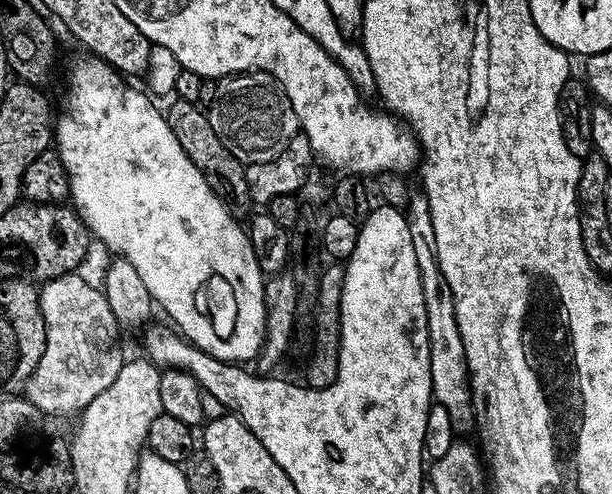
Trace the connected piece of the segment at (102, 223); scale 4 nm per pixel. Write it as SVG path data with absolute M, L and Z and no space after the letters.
M103 58L89 61L71 64L70 87L54 127L53 141L70 177L69 201L91 235L99 238L111 255L126 258L136 268L155 303L186 341L225 362L246 364L249 358L257 359L266 331L266 278L252 252L247 227L241 226L230 215L231 207L208 188L200 168L188 160L180 140L172 136L165 113L154 107L155 99L145 89L129 86Z

